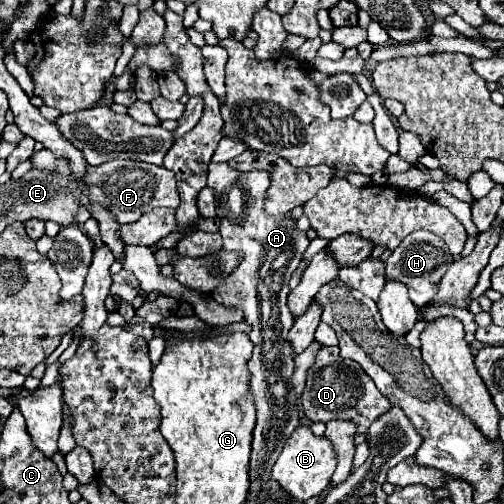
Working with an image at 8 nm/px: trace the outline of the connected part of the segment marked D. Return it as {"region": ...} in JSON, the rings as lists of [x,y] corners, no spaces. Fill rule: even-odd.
{"region":[[[323,347],[317,353],[315,365],[307,373],[307,385],[301,395],[301,405],[305,415],[311,421],[331,421],[331,419],[349,419],[357,423],[357,433],[367,433],[369,425],[389,411],[391,403],[385,395],[379,393],[371,377],[351,359],[343,359],[339,355],[339,347]]]}

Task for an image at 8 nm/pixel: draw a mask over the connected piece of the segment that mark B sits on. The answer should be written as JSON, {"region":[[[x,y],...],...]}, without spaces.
{"region":[[[299,425],[293,435],[287,439],[277,463],[273,465],[273,477],[279,485],[299,501],[307,501],[309,497],[321,495],[331,481],[335,471],[335,451],[327,437],[317,437],[309,429],[309,425]]]}

